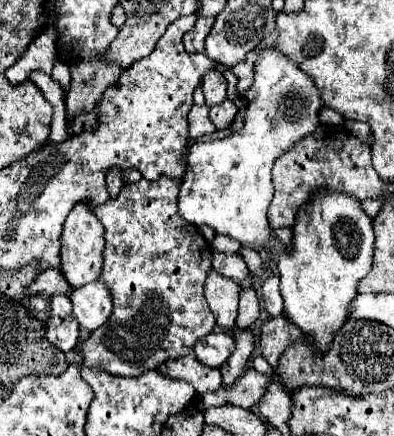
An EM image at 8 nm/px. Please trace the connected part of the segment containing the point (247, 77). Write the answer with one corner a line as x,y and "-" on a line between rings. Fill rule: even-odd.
258,46
254,52
250,52
244,62
240,62
238,66
232,68
234,76
238,78
236,88
238,88
240,92
246,92
246,88
252,86
252,80
254,80
254,58
258,56
258,50
260,50
260,46

